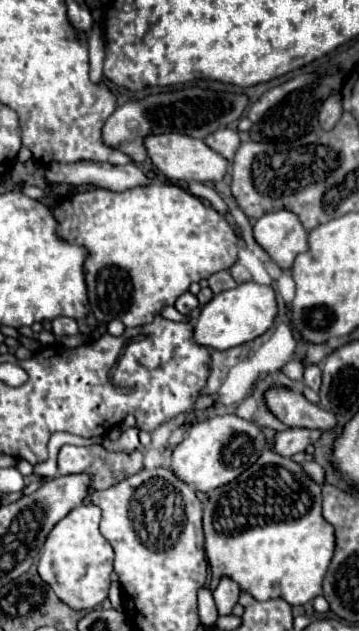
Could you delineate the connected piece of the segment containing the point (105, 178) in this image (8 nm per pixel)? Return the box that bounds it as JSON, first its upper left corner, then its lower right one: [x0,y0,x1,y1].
[45,161,153,191]

